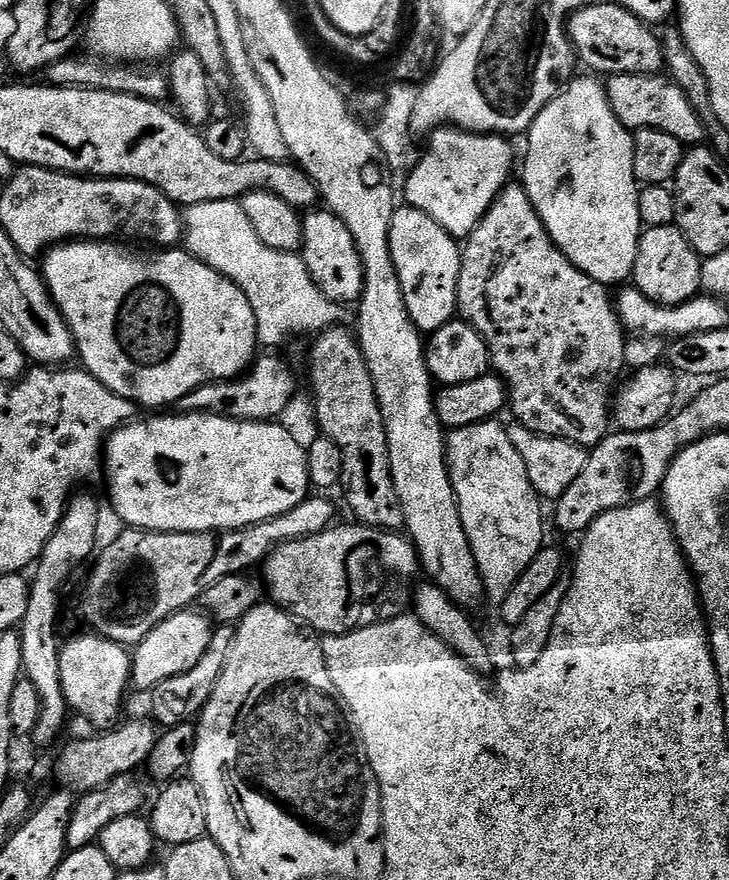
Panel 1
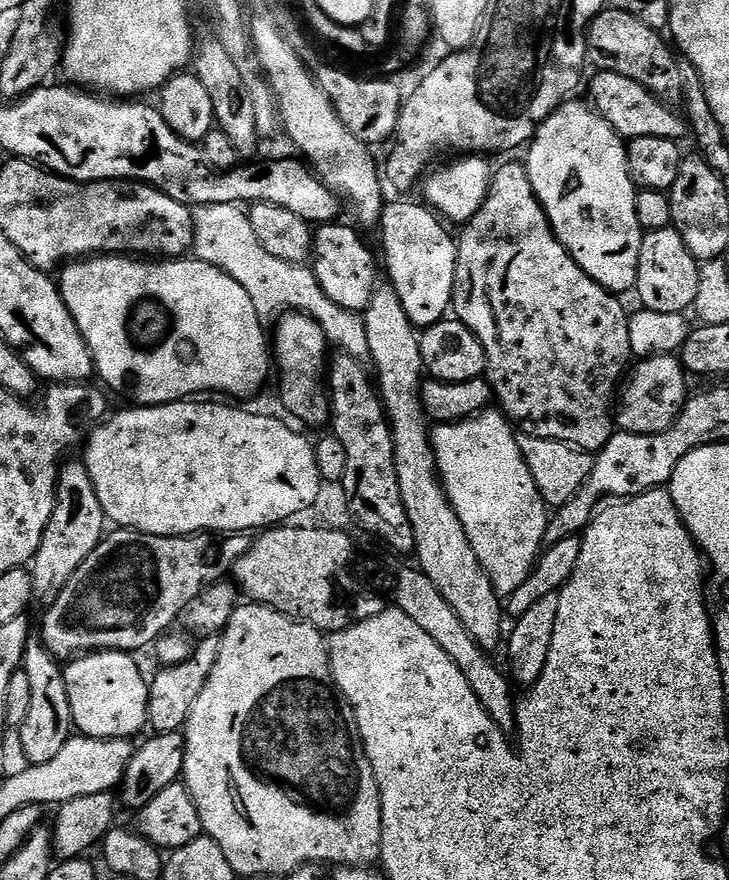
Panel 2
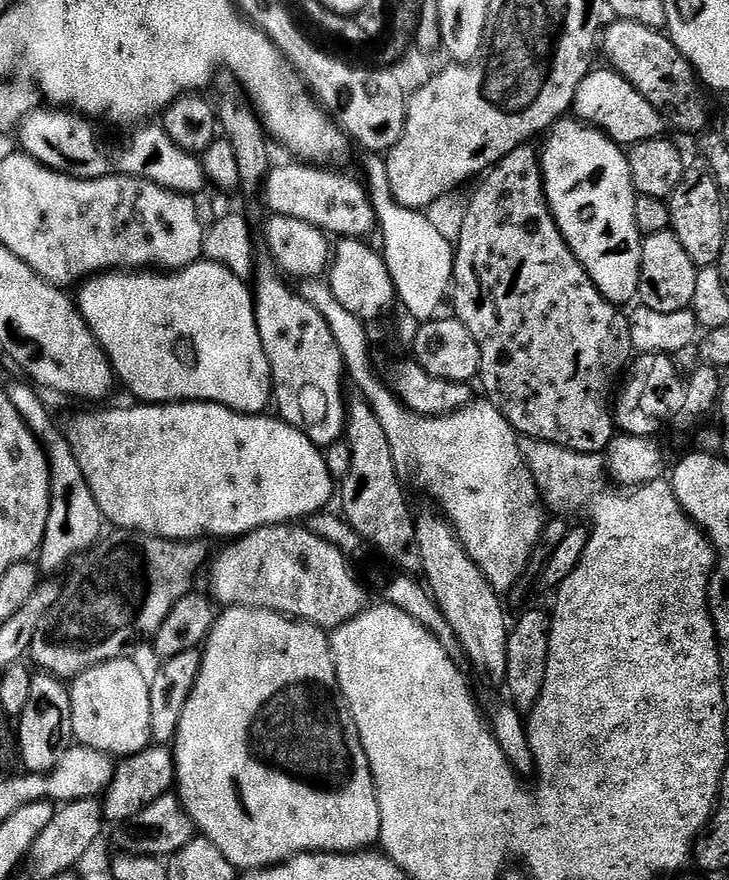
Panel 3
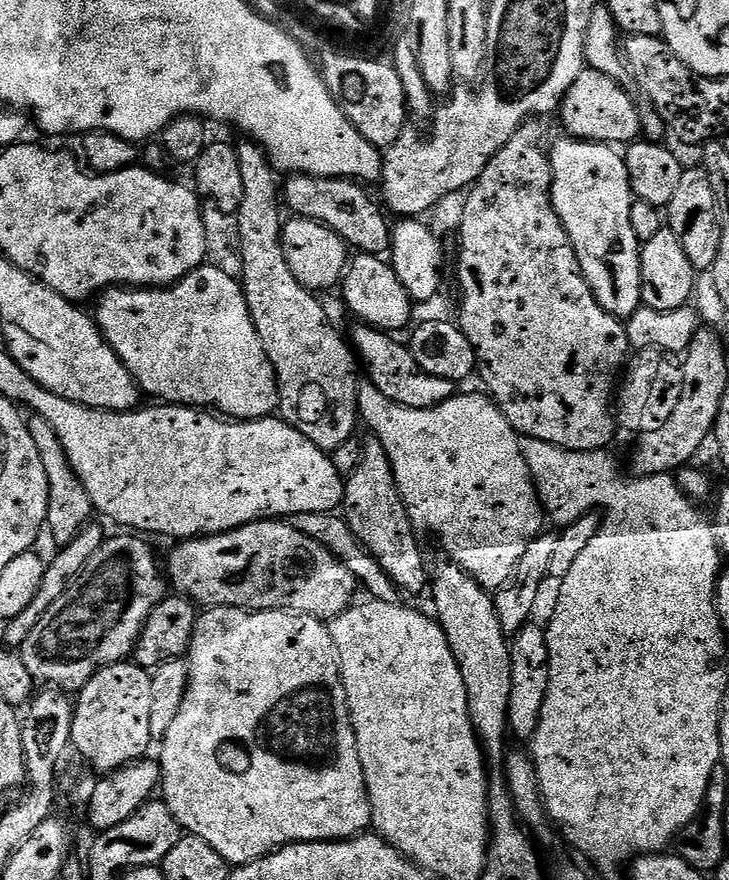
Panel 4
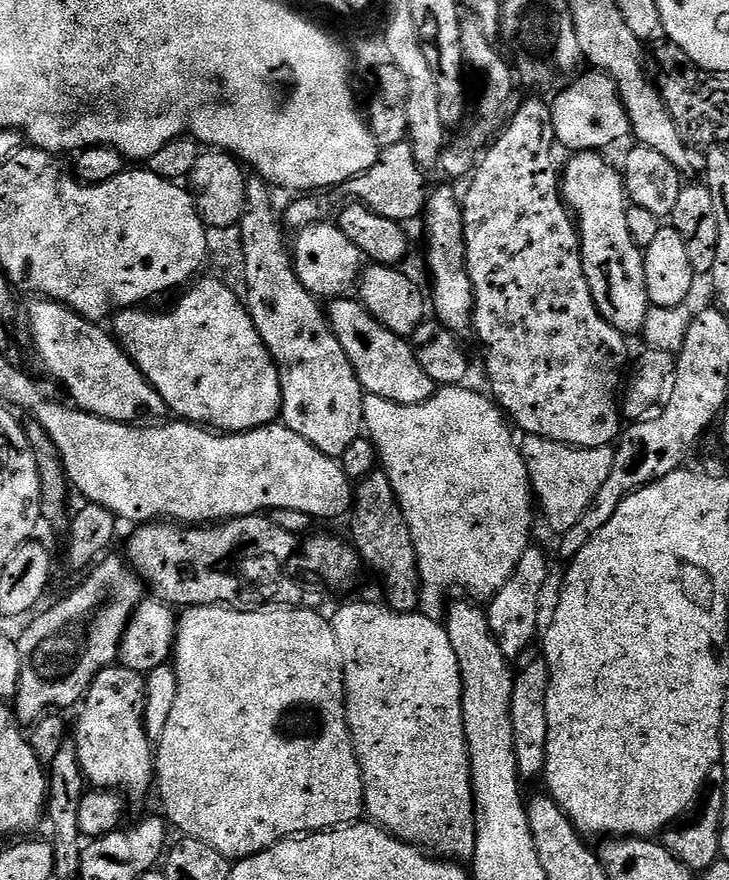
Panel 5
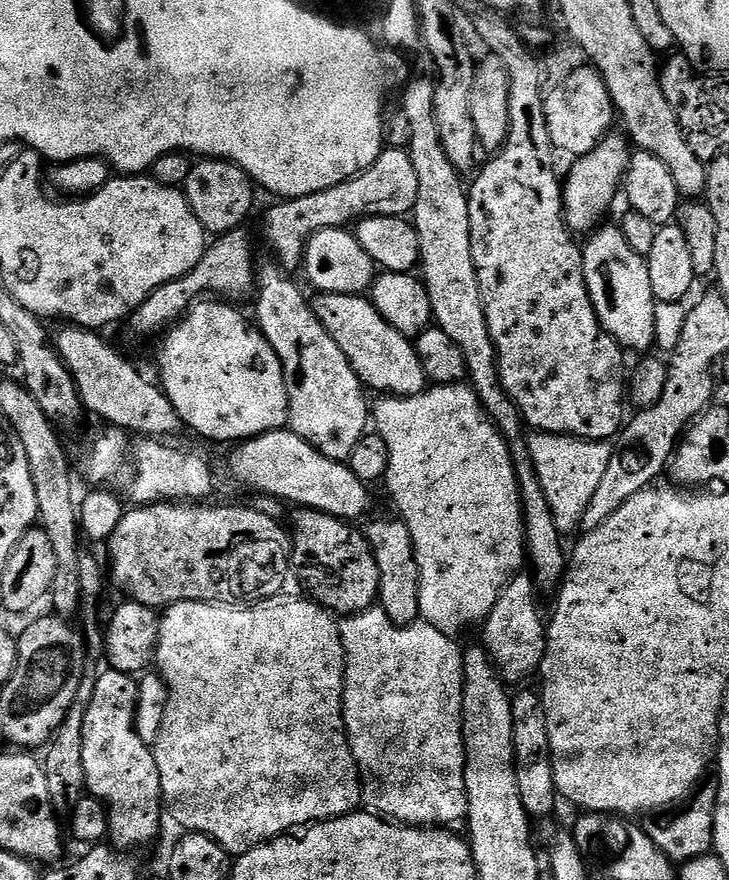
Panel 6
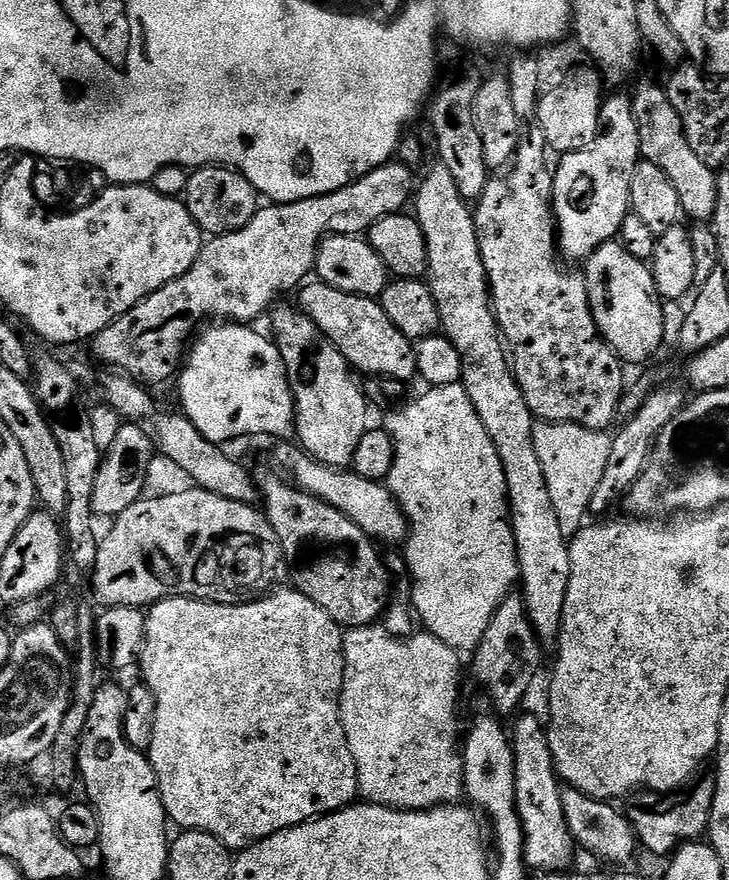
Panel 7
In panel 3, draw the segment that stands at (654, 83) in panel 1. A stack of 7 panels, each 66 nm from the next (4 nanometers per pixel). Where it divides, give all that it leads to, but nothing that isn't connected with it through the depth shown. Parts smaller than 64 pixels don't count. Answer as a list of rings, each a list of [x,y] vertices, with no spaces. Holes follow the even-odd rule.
[[[593,67],[582,78],[574,94],[571,111],[575,119],[606,133],[615,144],[631,146],[643,140],[658,140],[665,135],[666,121],[657,108],[650,106],[638,89],[619,72],[608,68]]]

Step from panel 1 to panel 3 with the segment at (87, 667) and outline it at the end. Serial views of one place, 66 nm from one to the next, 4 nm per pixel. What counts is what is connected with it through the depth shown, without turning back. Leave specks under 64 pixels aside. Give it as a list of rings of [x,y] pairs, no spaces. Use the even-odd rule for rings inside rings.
[[[132,658],[111,660],[78,674],[76,679],[71,681],[70,714],[73,716],[74,740],[79,747],[98,750],[113,758],[123,758],[138,754],[153,743],[150,730],[150,676],[134,661]]]

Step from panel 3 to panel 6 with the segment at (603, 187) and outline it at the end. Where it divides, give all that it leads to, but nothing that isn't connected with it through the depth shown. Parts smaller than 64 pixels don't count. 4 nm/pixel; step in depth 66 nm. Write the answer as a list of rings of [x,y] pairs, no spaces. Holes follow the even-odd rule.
[[[618,226],[603,228],[593,231],[590,236],[592,241],[588,245],[585,243],[582,248],[590,302],[600,325],[620,343],[621,348],[629,353],[647,353],[647,348],[652,348],[656,343],[655,308],[658,303],[650,286],[648,261],[634,254],[634,249],[630,247],[630,242],[626,242]]]

